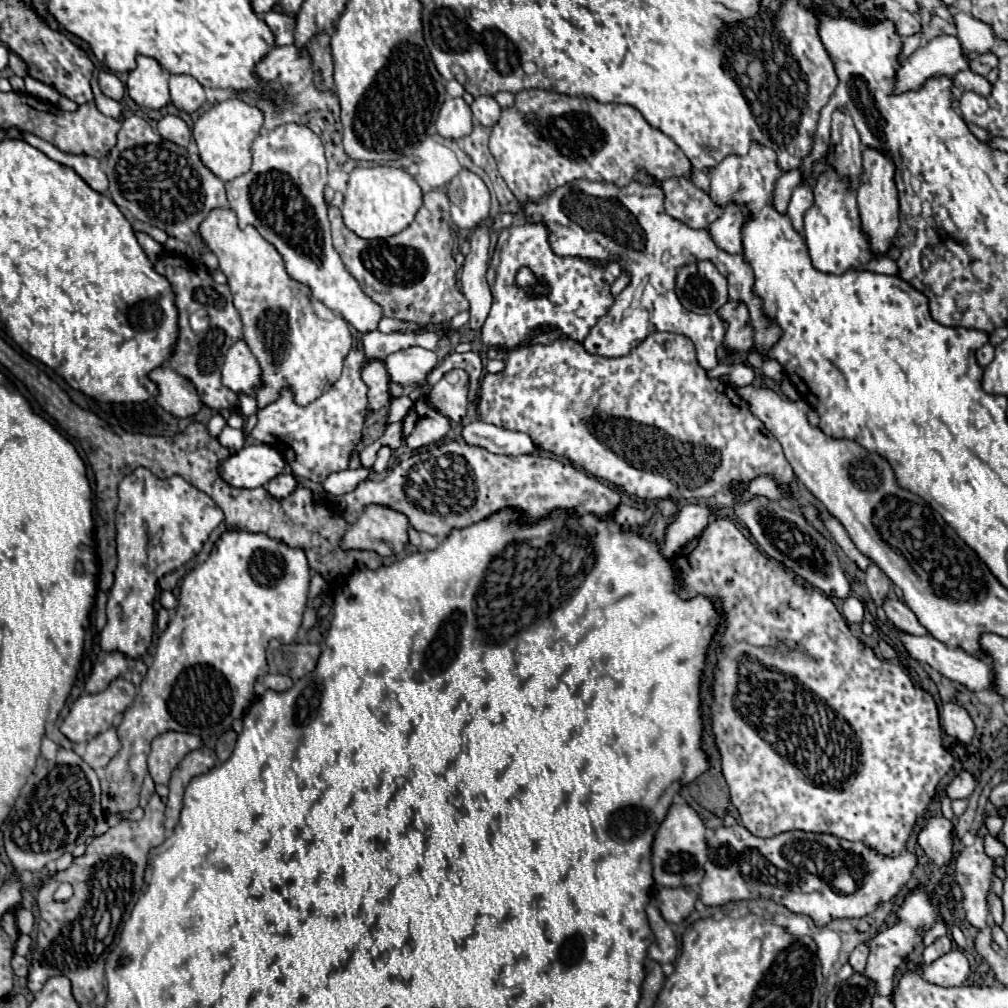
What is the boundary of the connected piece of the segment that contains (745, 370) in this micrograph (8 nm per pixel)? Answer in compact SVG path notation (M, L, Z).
M730 361L730 363L720 363L716 369L708 371L708 375L712 377L720 377L720 375L728 375L728 383L736 385L736 387L748 387L748 385L756 385L756 371L754 367L750 367L746 361Z

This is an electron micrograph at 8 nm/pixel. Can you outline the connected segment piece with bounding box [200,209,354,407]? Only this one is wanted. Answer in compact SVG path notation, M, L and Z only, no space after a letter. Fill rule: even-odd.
M232 209L210 211L200 225L200 235L228 277L234 307L244 323L244 341L262 367L264 387L256 395L258 407L276 401L280 389L286 385L294 389L296 403L312 403L324 393L324 381L336 383L342 373L344 359L354 343L348 323L318 303L310 295L310 287L294 283L286 275L282 255L278 255L276 247L262 239L254 227L242 231Z

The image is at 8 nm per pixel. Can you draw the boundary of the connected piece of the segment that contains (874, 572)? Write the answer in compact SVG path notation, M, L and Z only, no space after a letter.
M870 563L870 567L864 571L866 575L866 587L874 599L876 605L882 605L884 597L888 595L888 589L890 589L890 579L884 575L884 571L876 565L876 563Z

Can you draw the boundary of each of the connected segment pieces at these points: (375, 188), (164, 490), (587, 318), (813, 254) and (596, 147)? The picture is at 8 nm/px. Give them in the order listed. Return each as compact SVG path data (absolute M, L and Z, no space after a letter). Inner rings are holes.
M356 167L350 173L348 191L344 193L342 217L350 231L362 239L386 239L406 229L422 205L422 191L414 177L396 167Z
M138 467L136 471L132 471L122 479L118 497L120 497L116 509L118 563L114 571L114 585L108 593L108 605L106 605L108 623L100 633L100 647L104 651L120 651L128 659L138 659L146 653L152 641L153 602L158 577L190 561L202 549L208 535L222 523L224 515L222 509L206 493L198 491L182 477L176 475L170 479L158 479L156 475L152 475L152 471L144 467Z
M524 223L502 229L498 233L496 251L488 265L488 283L494 303L480 339L486 347L502 345L508 351L538 343L550 345L560 337L582 343L596 321L604 317L614 303L610 287L620 275L622 267L618 261L602 265L594 263L594 259L554 255L554 251L550 251L550 239L546 239L546 227L542 227L542 223L534 223L534 227L530 227L530 223ZM522 267L528 267L536 275L536 279L548 285L546 295L536 295L532 291L526 291L524 287L518 287L516 275ZM542 327L550 327L550 331L542 331Z
M824 171L818 177L814 187L814 205L804 217L804 233L810 259L814 267L822 273L842 275L852 267L866 265L874 255L868 247L864 233L860 231L860 215L856 205L856 193L848 189L848 183L842 181L834 171Z
M528 89L516 93L514 107L502 109L502 119L492 127L490 151L498 161L500 175L520 203L542 199L542 195L550 195L554 187L562 187L562 183L570 183L574 179L606 181L614 183L616 187L632 183L638 171L644 171L658 183L670 177L692 179L692 163L686 159L682 149L668 135L650 127L634 107L618 103L598 103L594 99L570 97L546 89Z

